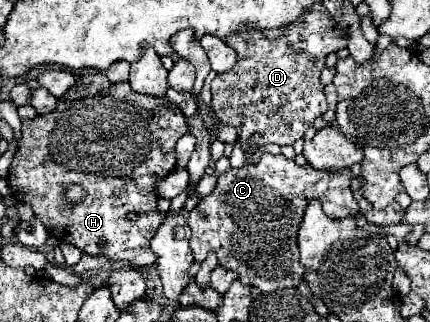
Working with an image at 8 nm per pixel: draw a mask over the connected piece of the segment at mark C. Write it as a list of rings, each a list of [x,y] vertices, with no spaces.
[[[263,154],[257,164],[229,168],[217,178],[215,190],[201,198],[189,212],[187,222],[193,230],[189,244],[195,262],[201,264],[207,252],[215,252],[219,264],[227,270],[235,270],[245,286],[257,286],[261,292],[295,288],[305,272],[299,264],[297,228],[311,198],[321,202],[329,218],[359,214],[349,168],[341,172],[317,170],[309,164],[299,166],[283,154]]]

